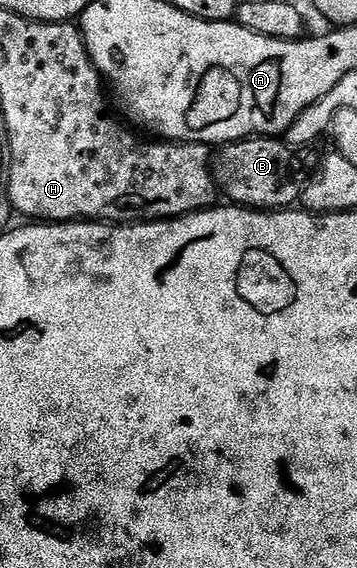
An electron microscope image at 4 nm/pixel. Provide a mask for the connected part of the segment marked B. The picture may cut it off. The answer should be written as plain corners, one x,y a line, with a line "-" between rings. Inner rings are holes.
255,136
242,142
229,143
212,158
214,180
231,203
256,210
284,210
302,197
303,183
298,183
295,151
278,136

